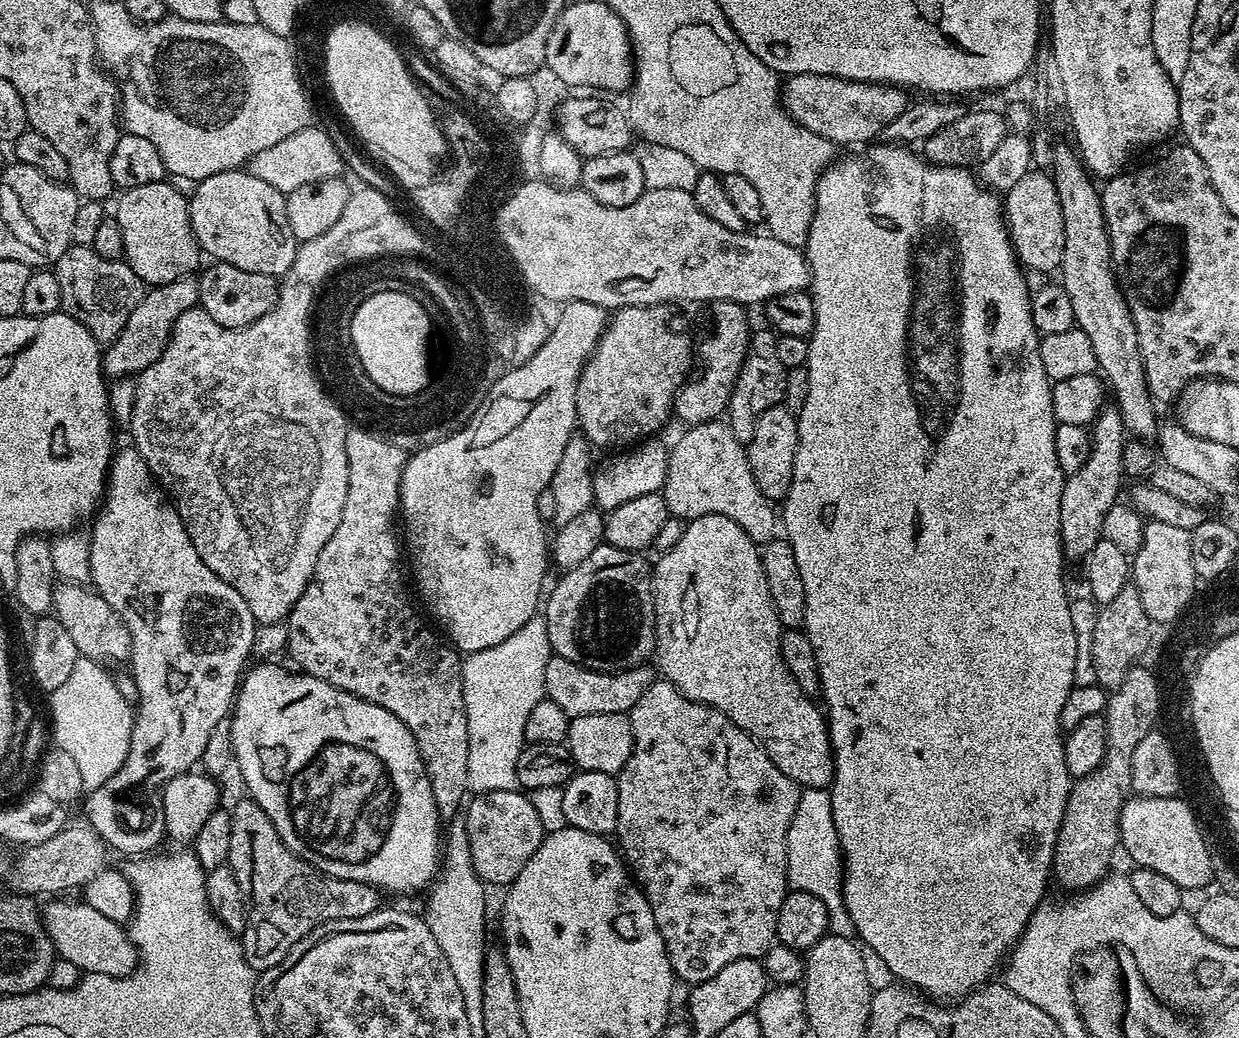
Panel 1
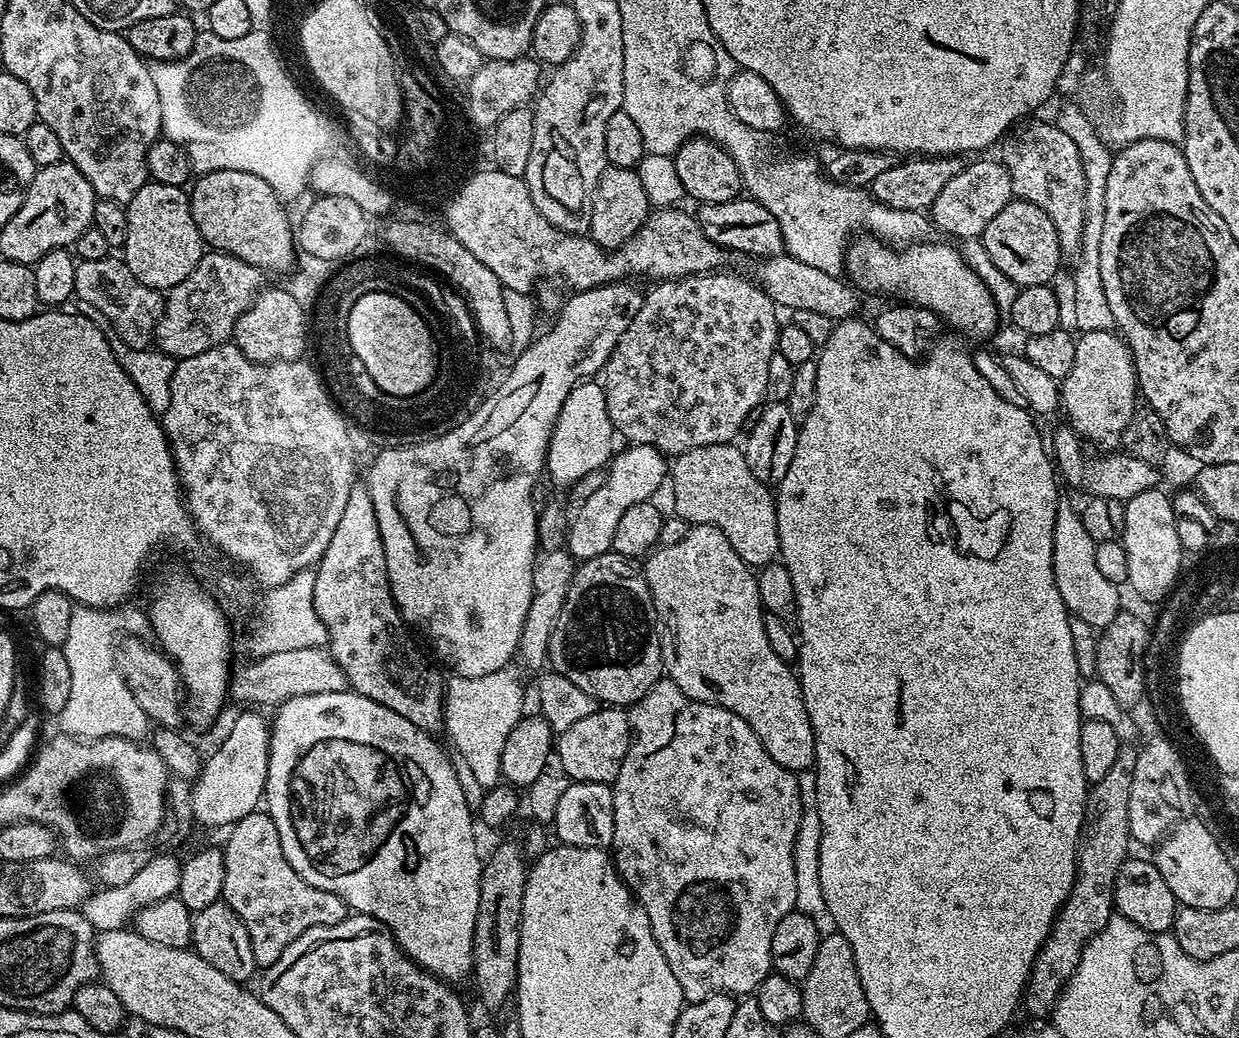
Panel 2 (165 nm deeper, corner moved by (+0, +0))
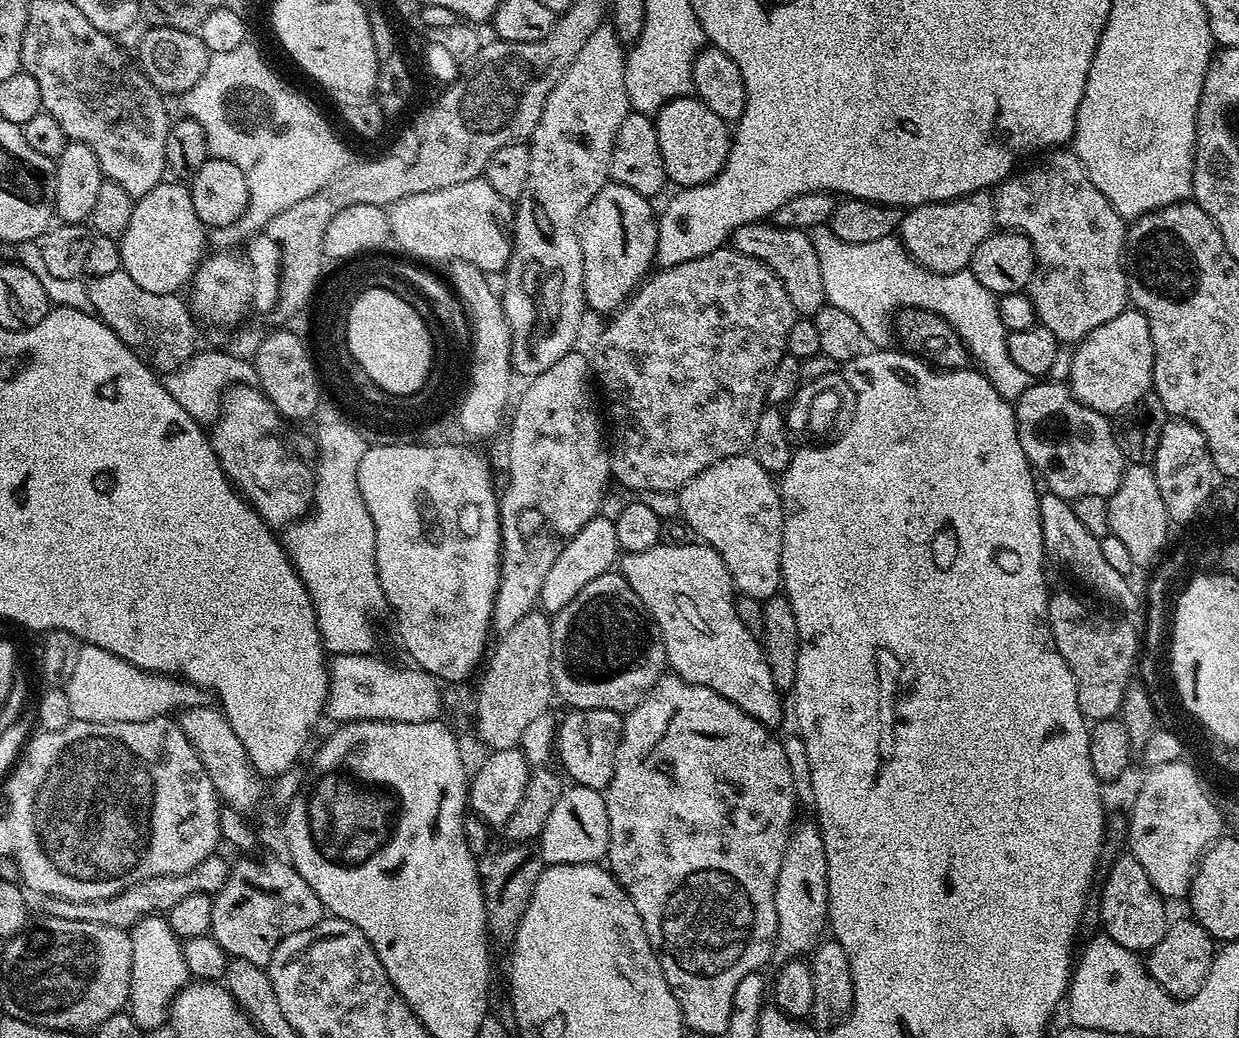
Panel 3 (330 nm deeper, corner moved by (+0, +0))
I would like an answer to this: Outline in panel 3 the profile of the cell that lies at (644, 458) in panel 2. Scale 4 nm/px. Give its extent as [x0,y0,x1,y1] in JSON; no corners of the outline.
[539,514,620,614]

